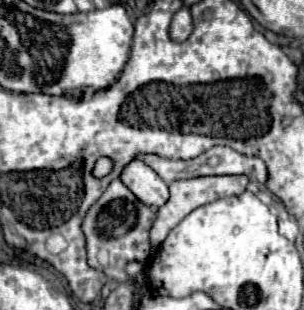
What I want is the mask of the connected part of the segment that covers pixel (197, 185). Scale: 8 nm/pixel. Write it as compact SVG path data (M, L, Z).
M198 176L198 178L188 178L188 180L176 180L170 184L170 198L168 202L158 208L158 214L156 214L156 220L150 228L150 244L152 248L158 248L164 238L168 236L168 232L178 224L182 222L192 210L196 210L198 206L204 206L204 204L210 204L218 198L224 198L224 196L238 196L246 190L246 184L248 184L248 178L246 176Z

